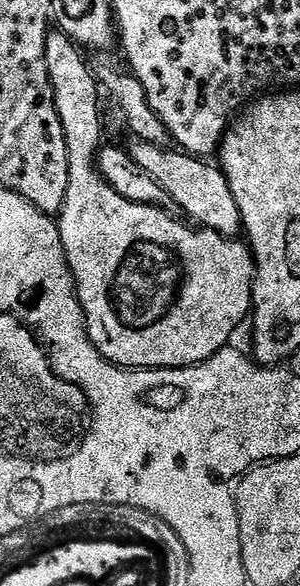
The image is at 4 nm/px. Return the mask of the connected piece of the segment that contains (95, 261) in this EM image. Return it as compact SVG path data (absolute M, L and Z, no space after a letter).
M48 31L45 64L49 67L53 100L57 108L57 116L61 120L61 132L65 132L65 152L69 156L69 188L65 192L65 204L58 215L57 221L67 263L71 269L71 281L75 284L75 294L79 297L79 303L83 309L87 335L97 348L97 352L101 352L101 356L105 360L109 360L114 366L126 366L129 370L181 370L185 366L195 366L199 362L207 362L218 350L224 349L230 343L227 341L234 336L235 329L242 322L246 323L252 313L251 285L255 282L255 259L244 243L242 246L242 241L226 238L212 230L196 228L186 221L183 221L184 223L178 222L174 218L176 216L174 213L160 210L158 206L133 204L133 200L125 200L125 196L117 196L117 192L113 192L113 188L109 188L109 184L101 176L97 161L99 148L105 142L105 138L103 138L104 103L101 101L101 91L98 82L95 80L92 63L87 63L86 56L88 57L63 31Z

